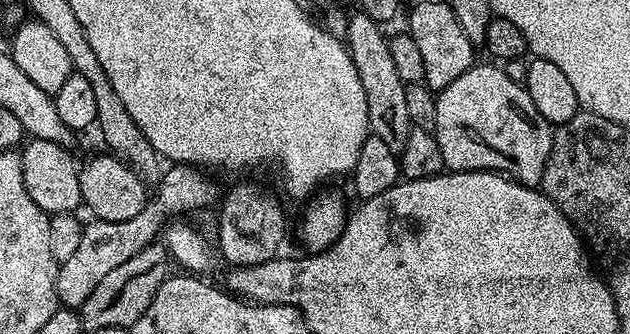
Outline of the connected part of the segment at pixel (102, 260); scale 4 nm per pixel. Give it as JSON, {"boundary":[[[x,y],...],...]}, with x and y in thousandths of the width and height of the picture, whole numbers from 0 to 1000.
{"boundary":[[[283,488],[273,491],[270,503],[265,521],[260,515],[251,533],[254,536],[252,602],[241,599],[233,623],[224,632],[224,644],[211,644],[211,656],[198,656],[192,668],[144,656],[133,671],[119,760],[111,775],[103,775],[94,796],[87,856],[95,916],[121,931],[130,928],[135,895],[148,883],[154,847],[160,847],[167,823],[175,823],[186,799],[192,799],[192,787],[211,775],[217,751],[230,751],[230,740],[248,731],[251,710],[246,707],[251,698],[254,707],[262,686],[259,647],[263,638],[297,644],[290,638],[300,638],[306,626],[322,626],[327,614],[340,617],[349,599],[351,575],[348,578],[346,560],[327,530],[330,521],[321,503]]]}

